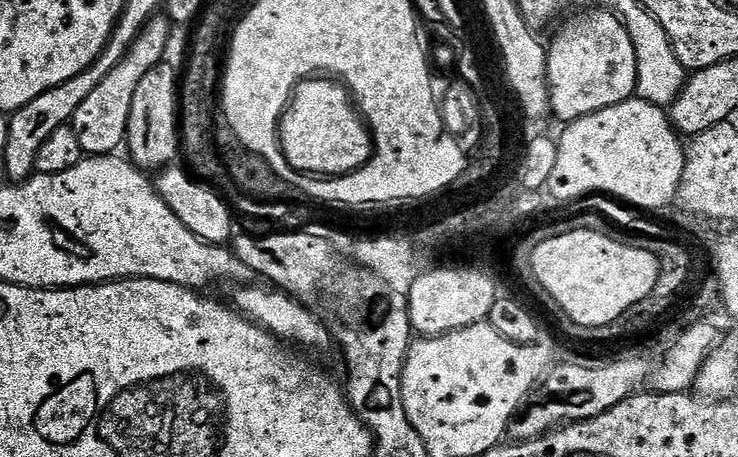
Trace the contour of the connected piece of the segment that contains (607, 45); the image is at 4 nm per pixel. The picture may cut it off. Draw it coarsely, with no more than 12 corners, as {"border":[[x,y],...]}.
{"border":[[615,12],[576,16],[547,45],[548,102],[563,122],[636,91]]}

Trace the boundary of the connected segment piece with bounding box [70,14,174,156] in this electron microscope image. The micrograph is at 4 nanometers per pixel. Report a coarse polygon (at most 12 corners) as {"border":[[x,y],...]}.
{"border":[[160,14],[90,90],[71,125],[88,156],[125,143],[134,90],[168,55]]}

